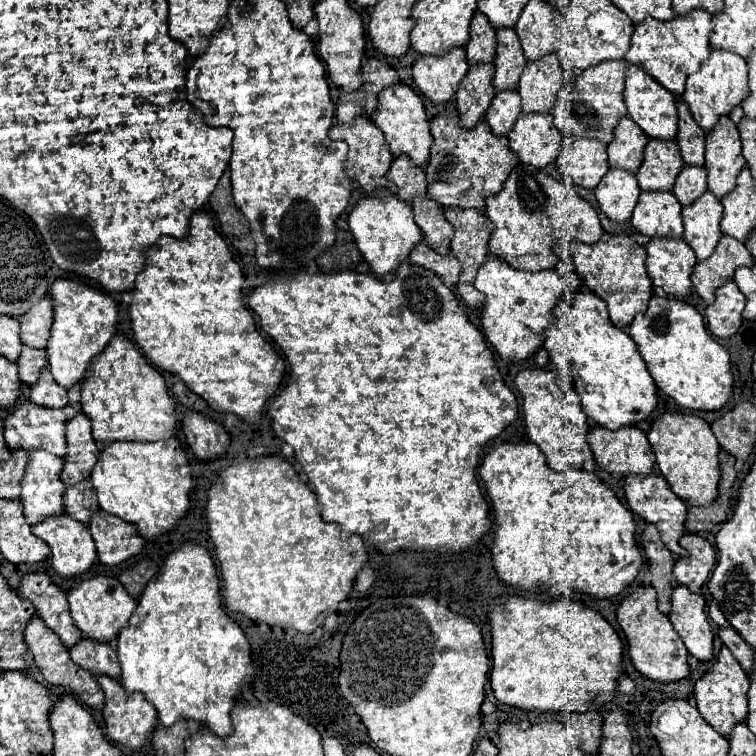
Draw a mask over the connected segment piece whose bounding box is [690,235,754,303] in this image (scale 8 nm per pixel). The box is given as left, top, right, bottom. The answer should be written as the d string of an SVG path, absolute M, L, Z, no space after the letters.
M722 235L714 253L706 261L698 261L690 275L694 291L706 301L712 303L714 291L722 285L724 279L734 275L736 267L752 265L754 257L744 247L742 241L736 241L730 235Z

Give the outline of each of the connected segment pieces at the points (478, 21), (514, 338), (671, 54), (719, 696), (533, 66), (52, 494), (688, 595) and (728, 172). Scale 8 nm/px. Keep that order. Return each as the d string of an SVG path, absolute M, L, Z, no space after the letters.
M480 11L474 13L470 21L470 41L466 45L468 63L492 63L496 55L496 31L490 25L488 17Z
M488 257L480 265L474 287L486 297L480 315L486 339L500 357L512 361L522 361L542 347L542 331L556 321L552 317L552 307L556 305L558 297L568 295L556 269L544 269L536 273L518 271L498 257Z
M692 9L686 15L676 15L676 19L660 21L646 17L640 25L636 25L632 43L624 59L628 63L642 65L644 71L648 71L660 85L664 85L668 91L680 95L684 91L686 77L700 67L704 59L708 59L708 43L712 33L712 15L702 9Z
M720 647L720 653L716 655L716 659L708 665L708 671L696 681L694 685L694 699L696 699L696 707L700 711L700 715L720 733L724 733L724 737L728 737L728 733L732 731L736 721L744 721L748 715L748 675L744 673L744 669L740 667L740 663L736 661L736 657L728 651L728 647Z
M548 53L540 59L526 61L524 73L518 83L518 93L522 97L522 111L548 113L554 105L560 83L562 67L556 53Z
M32 449L28 457L28 467L20 481L24 515L30 525L42 521L48 515L58 515L64 511L62 493L64 483L60 481L62 459L44 451Z
M676 585L672 593L670 623L684 641L686 649L698 661L710 661L714 657L714 633L706 617L706 603L702 593L688 591L686 585Z
M722 115L718 123L706 133L706 169L708 189L722 199L724 193L732 191L736 177L746 165L740 149L740 135L728 115Z

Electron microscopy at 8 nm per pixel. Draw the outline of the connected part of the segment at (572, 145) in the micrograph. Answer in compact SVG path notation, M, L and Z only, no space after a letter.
M566 135L555 166L559 174L570 177L574 185L594 189L610 169L606 145L598 139Z

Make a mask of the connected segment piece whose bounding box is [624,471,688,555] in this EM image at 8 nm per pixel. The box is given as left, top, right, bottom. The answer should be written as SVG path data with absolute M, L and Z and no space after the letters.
M652 471L648 475L628 475L624 479L624 493L626 493L626 501L628 501L630 509L634 513L638 513L642 519L654 523L658 527L658 533L660 533L660 539L664 541L664 545L672 553L682 555L684 551L678 545L678 539L684 535L684 521L686 521L688 505L670 489L666 479L658 471Z

